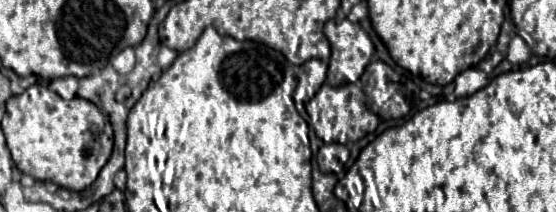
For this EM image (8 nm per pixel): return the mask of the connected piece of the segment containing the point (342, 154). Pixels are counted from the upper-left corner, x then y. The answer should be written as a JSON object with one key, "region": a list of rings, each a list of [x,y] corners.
{"region":[[[339,143],[325,144],[317,155],[317,162],[323,173],[339,173],[350,157],[349,149]]]}

